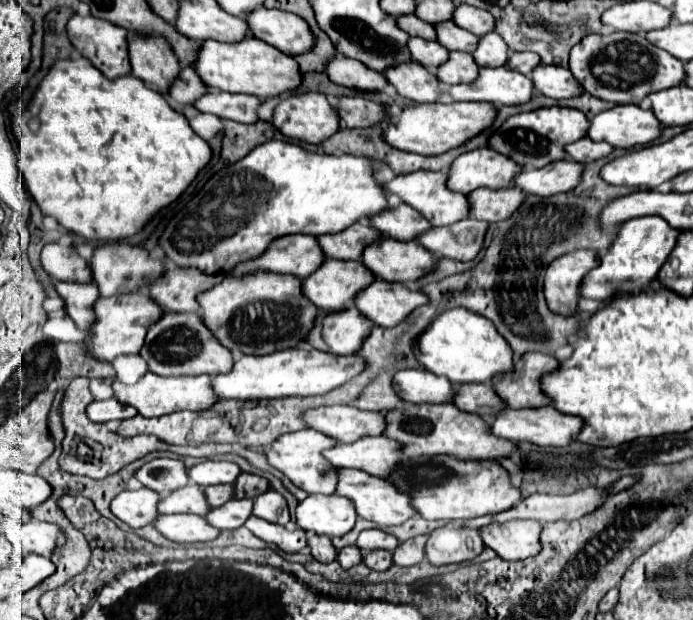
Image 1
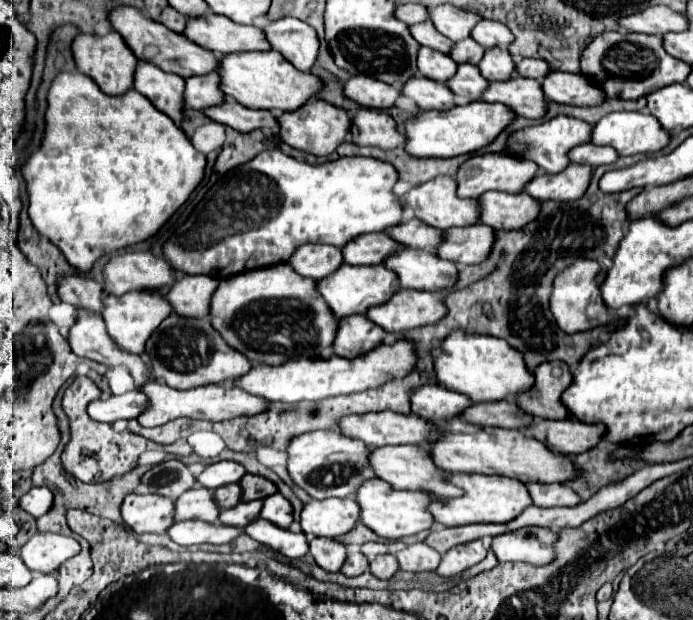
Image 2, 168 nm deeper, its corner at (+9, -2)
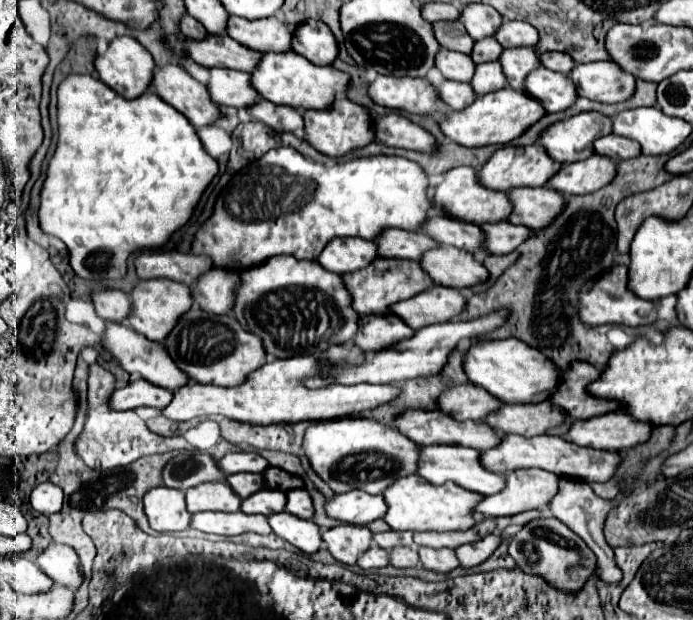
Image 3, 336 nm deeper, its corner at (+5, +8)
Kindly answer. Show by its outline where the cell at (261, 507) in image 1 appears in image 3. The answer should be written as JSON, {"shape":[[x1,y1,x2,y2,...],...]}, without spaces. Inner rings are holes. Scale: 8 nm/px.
{"shape":[[293,489,287,493,287,505,285,511,301,517,301,519,313,519,315,509,313,509,313,499,305,489]]}

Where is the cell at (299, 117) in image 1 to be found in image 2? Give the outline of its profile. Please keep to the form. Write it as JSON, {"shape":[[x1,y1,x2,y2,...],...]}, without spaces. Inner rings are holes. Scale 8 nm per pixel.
{"shape":[[309,99,299,109,281,113,277,121,279,121,279,137,287,145,301,149,301,151,307,151,307,153,317,155,317,157,333,153,345,141,345,135,347,135,349,125,351,125,351,117,347,111,333,107,331,103,321,101,321,99]]}

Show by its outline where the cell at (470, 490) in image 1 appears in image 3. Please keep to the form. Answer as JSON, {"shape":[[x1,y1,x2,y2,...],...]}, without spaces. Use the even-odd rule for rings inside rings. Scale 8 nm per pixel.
{"shape":[[519,469,505,475,507,487,491,497,485,497,475,511,489,517,511,517,531,509,545,509,559,491,555,473,543,469]]}

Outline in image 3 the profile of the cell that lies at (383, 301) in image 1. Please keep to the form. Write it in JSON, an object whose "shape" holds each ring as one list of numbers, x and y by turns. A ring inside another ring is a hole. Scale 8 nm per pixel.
{"shape":[[435,285,433,289,427,289,407,301,395,303,391,311,403,317,403,321,415,331,423,325,443,323,459,317,465,311,465,305,467,299,457,289]]}

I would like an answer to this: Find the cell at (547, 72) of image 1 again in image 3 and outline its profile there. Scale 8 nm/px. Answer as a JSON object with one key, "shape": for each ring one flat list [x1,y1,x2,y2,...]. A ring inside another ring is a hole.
{"shape":[[613,61,577,65,569,77,581,97,599,103,627,101,635,93,635,77,623,73,623,69,619,69]]}

